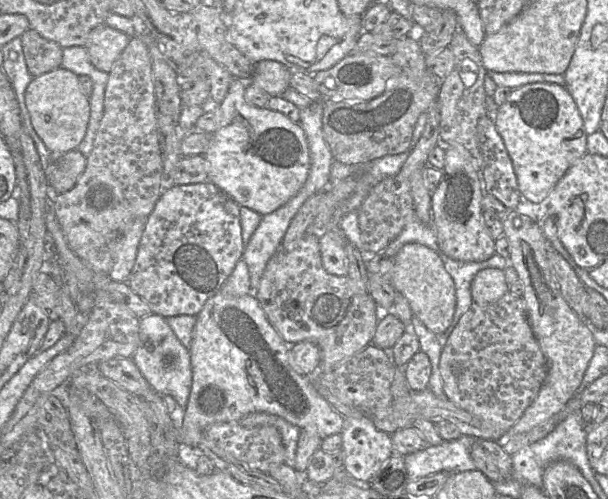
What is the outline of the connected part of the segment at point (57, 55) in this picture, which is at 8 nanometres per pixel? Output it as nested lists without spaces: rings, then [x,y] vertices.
[[[29,28],[21,35],[27,69],[32,77],[62,67],[63,48]]]

